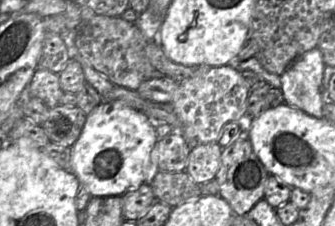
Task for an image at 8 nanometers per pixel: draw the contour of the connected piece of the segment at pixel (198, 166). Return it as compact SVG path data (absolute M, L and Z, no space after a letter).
M217 142L192 148L185 171L197 184L213 180L220 167L222 149Z

